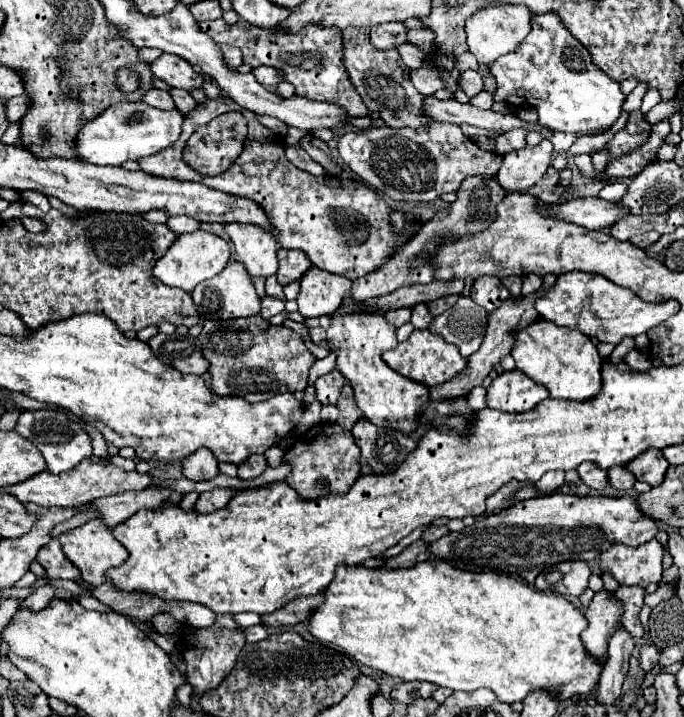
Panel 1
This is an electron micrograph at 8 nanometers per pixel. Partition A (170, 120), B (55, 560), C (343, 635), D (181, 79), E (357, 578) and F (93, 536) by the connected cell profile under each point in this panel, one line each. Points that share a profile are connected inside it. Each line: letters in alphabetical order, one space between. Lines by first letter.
A
B
C E
D
F

